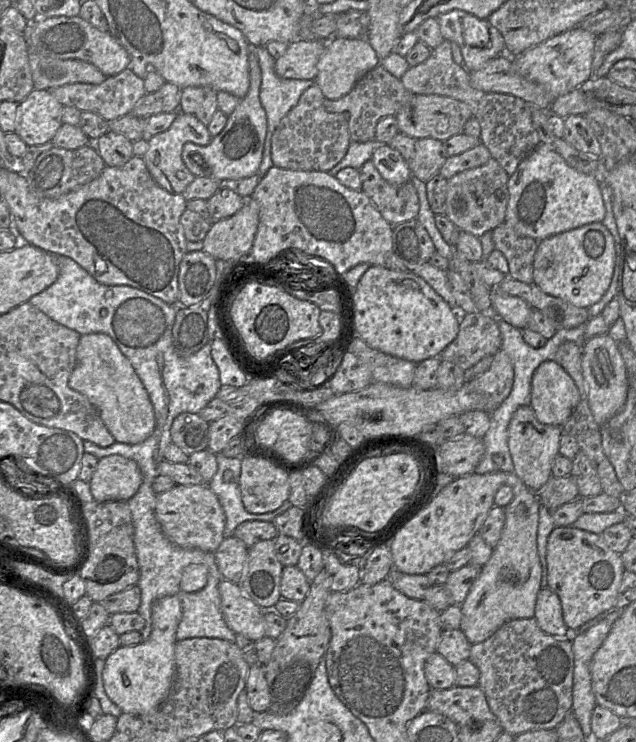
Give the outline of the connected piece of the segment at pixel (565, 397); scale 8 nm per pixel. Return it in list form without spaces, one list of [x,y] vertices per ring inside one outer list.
[[[546,360],[534,371],[530,405],[540,423],[563,426],[579,401],[574,380],[557,361]]]

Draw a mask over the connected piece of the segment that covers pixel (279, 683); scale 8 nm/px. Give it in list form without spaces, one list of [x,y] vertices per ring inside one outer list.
[[[323,569],[311,582],[306,598],[296,613],[287,619],[287,625],[276,639],[276,645],[264,674],[271,696],[269,711],[277,715],[291,713],[301,702],[316,672],[319,662],[326,654],[331,638],[330,624],[325,613],[325,603],[330,594],[331,577]]]

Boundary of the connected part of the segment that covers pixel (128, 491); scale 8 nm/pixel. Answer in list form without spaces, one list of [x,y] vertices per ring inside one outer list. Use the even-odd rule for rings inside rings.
[[[110,455],[99,459],[89,485],[95,501],[128,501],[142,481],[142,473],[134,460]]]

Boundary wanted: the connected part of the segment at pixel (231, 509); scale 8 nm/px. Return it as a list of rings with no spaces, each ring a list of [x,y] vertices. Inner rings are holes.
[[[221,452],[216,454],[218,469],[208,483],[208,487],[217,496],[226,515],[225,537],[234,536],[236,527],[247,520],[273,521],[275,517],[291,508],[287,499],[273,512],[252,514],[243,505],[240,492],[240,474],[242,457],[228,458]]]

